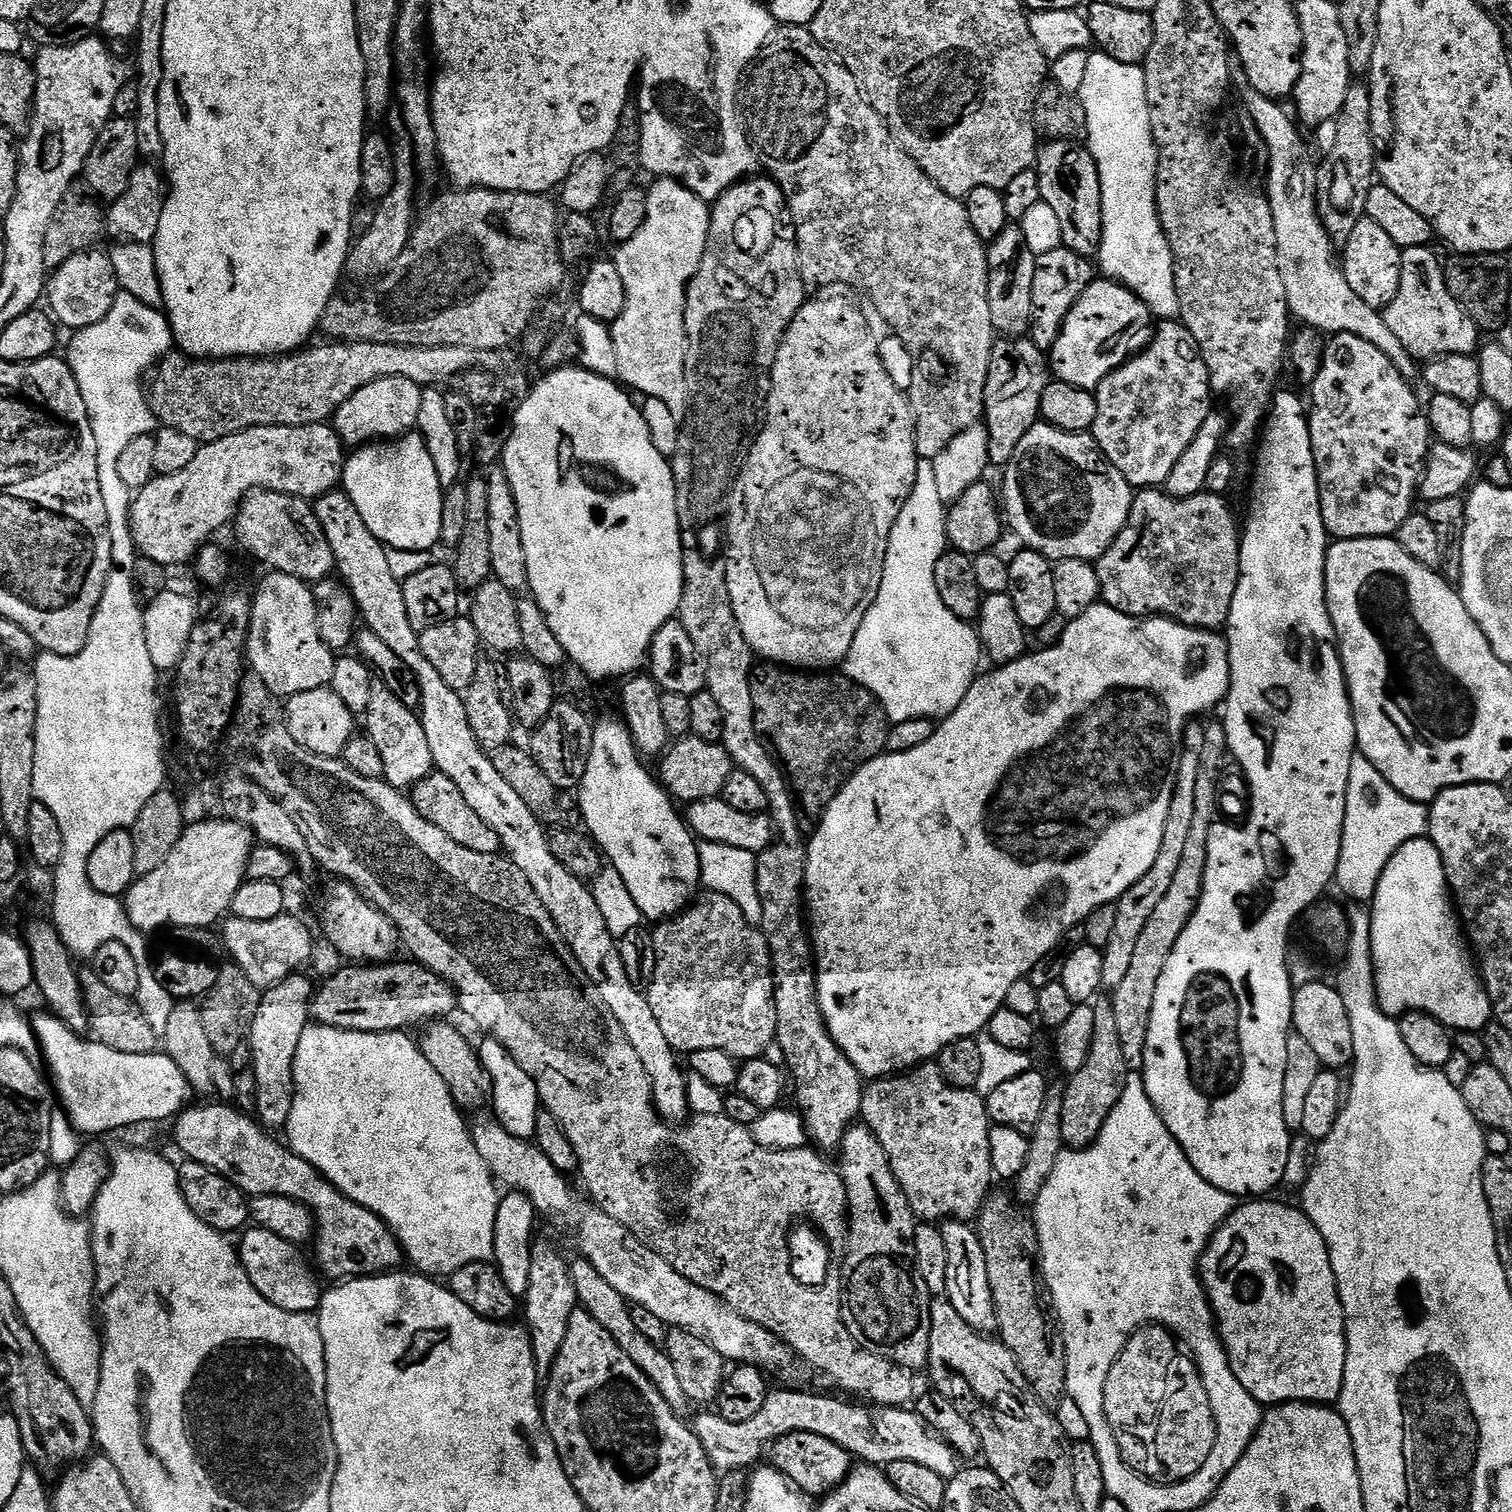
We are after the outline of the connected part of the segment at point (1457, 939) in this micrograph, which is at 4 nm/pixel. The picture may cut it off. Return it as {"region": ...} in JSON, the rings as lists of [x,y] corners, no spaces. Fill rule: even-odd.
{"region":[[[1421,838],[1406,842],[1398,854],[1386,862],[1376,897],[1370,902],[1370,911],[1376,1003],[1383,1012],[1393,1018],[1399,1018],[1406,1012],[1425,1012],[1456,1032],[1480,1032],[1488,1027],[1493,1019],[1492,999],[1484,987],[1473,949],[1454,907],[1454,897],[1448,886],[1446,870],[1442,866],[1442,854],[1438,854],[1431,840]]]}

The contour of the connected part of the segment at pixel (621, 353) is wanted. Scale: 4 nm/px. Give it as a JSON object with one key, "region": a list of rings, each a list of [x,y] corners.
{"region":[[[660,178],[655,183],[653,188],[647,189],[646,218],[642,226],[634,234],[634,238],[615,249],[617,252],[614,263],[618,274],[622,274],[622,286],[626,288],[626,306],[619,318],[611,321],[610,329],[618,358],[616,376],[633,393],[641,392],[641,397],[658,398],[658,402],[666,402],[666,407],[673,412],[674,418],[683,421],[689,406],[686,382],[688,339],[684,308],[688,297],[688,283],[694,278],[704,257],[712,213],[709,205],[679,180]]]}

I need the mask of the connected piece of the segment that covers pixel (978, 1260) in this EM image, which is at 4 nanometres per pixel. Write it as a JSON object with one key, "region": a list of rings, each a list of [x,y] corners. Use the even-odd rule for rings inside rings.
{"region":[[[949,1220],[943,1225],[948,1251],[948,1290],[946,1299],[977,1332],[992,1334],[997,1331],[994,1294],[990,1290],[990,1274],[986,1272],[986,1254],[982,1250],[980,1233],[971,1223]]]}

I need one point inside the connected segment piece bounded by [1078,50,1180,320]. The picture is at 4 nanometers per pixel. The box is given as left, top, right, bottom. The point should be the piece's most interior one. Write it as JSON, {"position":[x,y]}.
{"position":[1134,250]}

